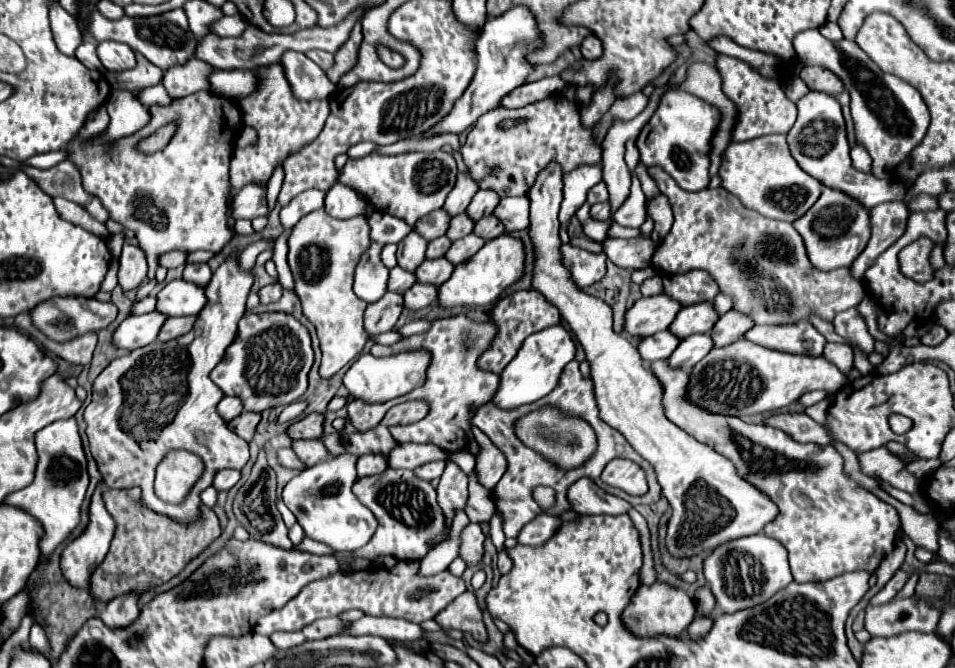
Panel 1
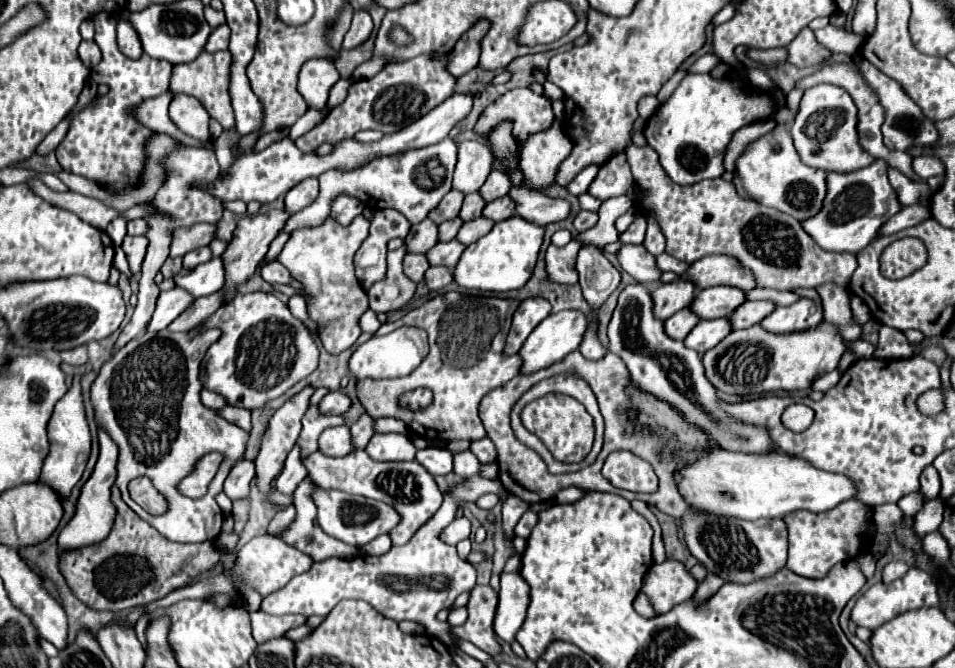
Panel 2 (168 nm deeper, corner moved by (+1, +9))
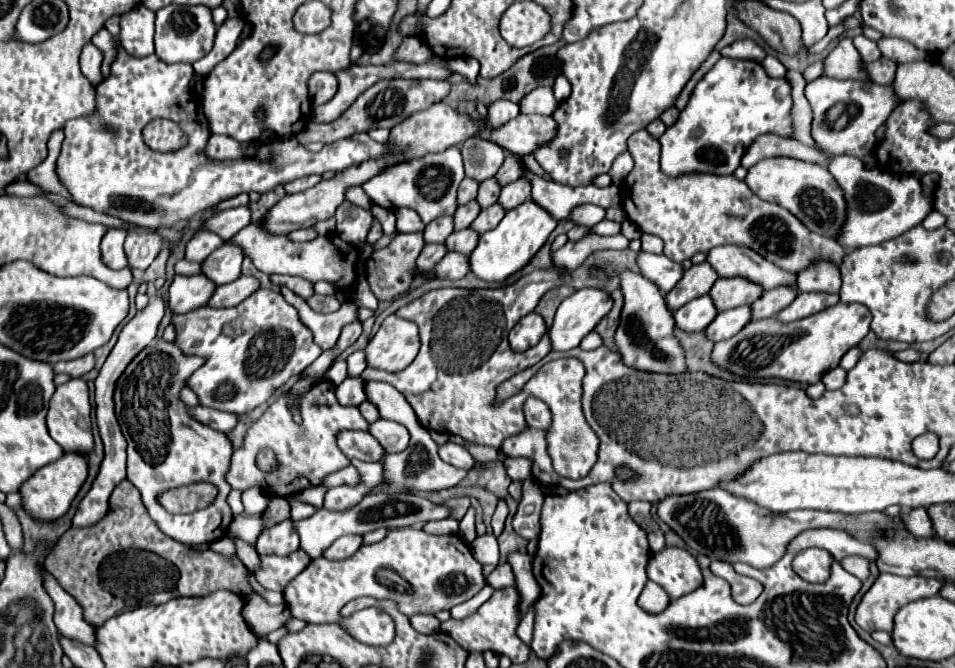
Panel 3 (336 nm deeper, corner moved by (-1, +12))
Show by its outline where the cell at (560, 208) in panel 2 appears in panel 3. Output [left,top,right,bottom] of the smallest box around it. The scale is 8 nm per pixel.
[561,204,605,228]

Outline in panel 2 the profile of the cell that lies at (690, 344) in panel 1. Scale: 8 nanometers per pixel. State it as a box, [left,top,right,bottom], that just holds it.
[685,319,733,355]

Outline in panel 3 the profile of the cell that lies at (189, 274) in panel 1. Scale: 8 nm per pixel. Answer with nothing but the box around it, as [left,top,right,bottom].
[185,232,223,262]

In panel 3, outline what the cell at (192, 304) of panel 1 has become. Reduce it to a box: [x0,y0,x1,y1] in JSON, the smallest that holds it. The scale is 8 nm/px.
[201,244,243,286]

